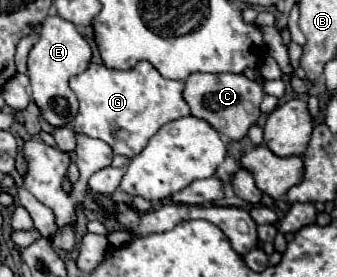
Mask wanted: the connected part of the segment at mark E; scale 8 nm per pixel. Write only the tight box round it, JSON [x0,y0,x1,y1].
[27,16,91,128]

